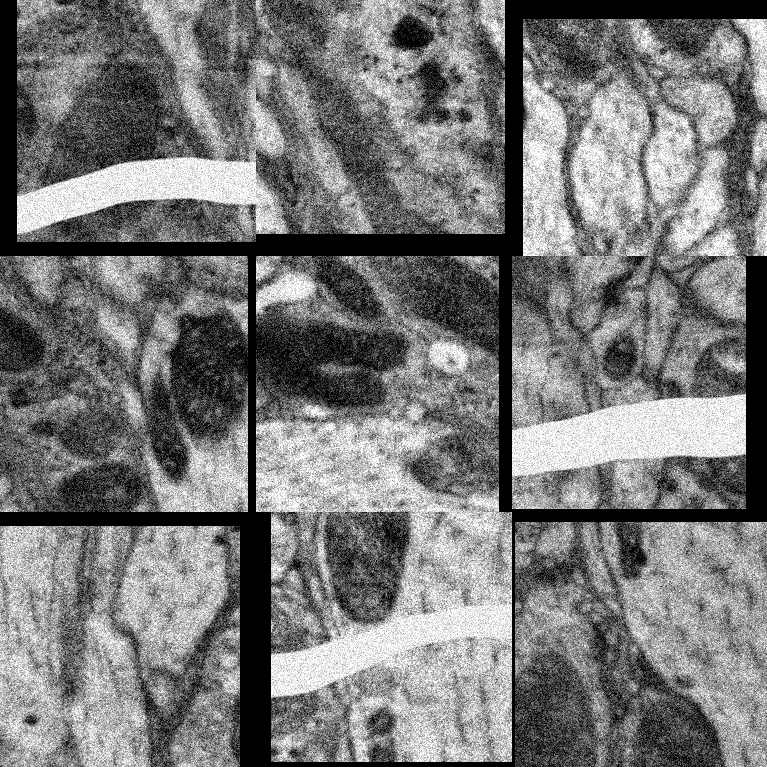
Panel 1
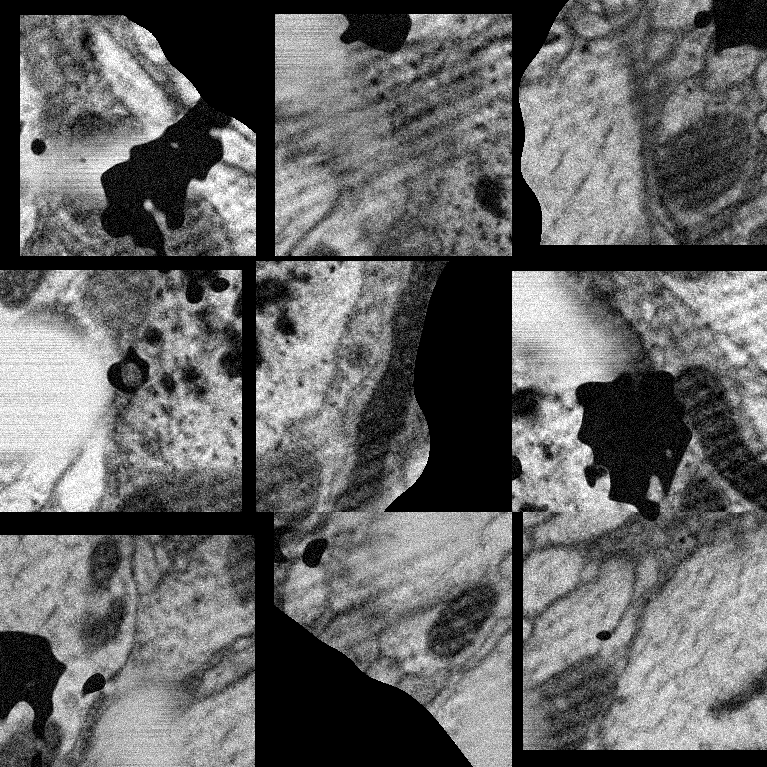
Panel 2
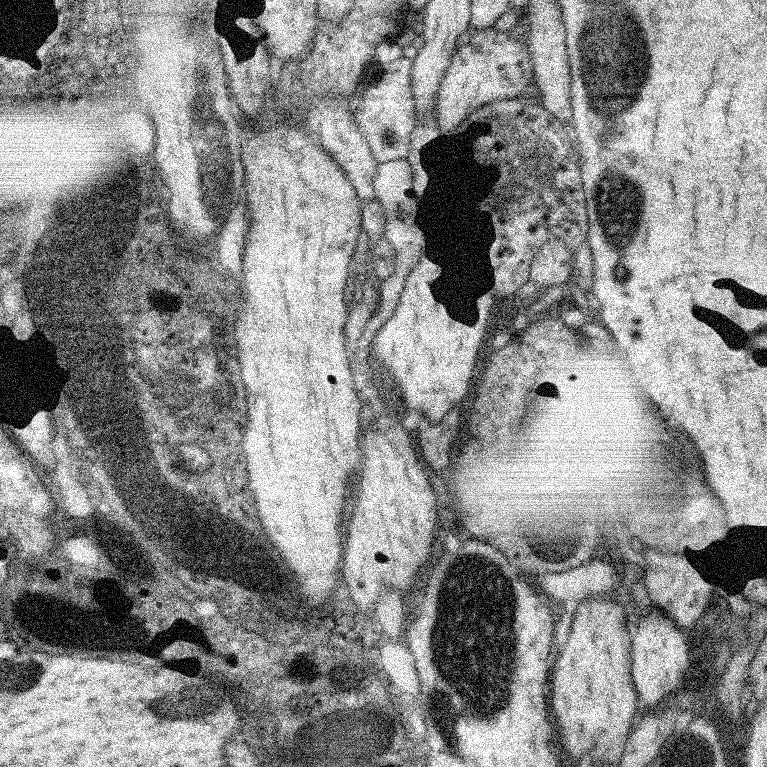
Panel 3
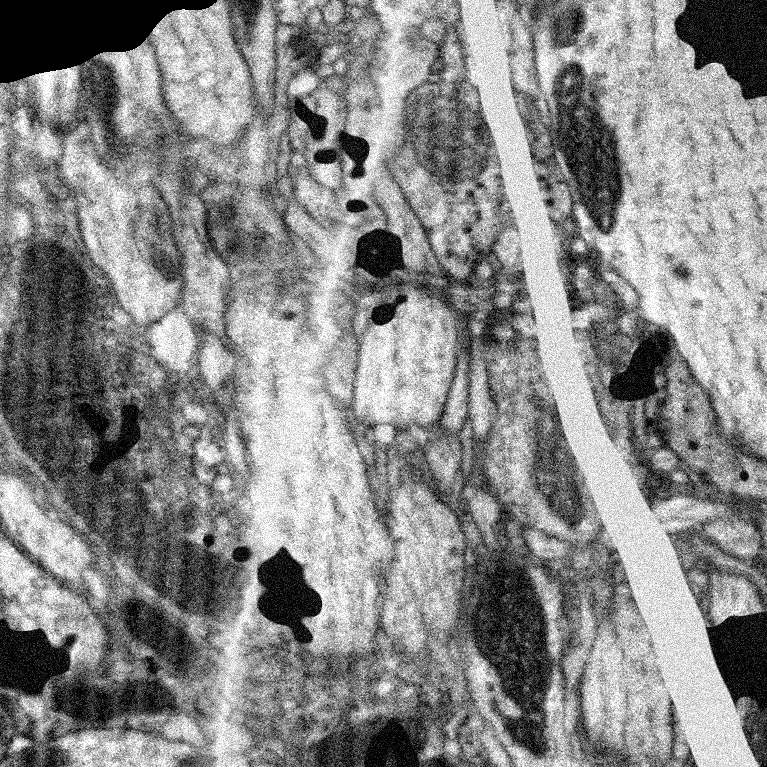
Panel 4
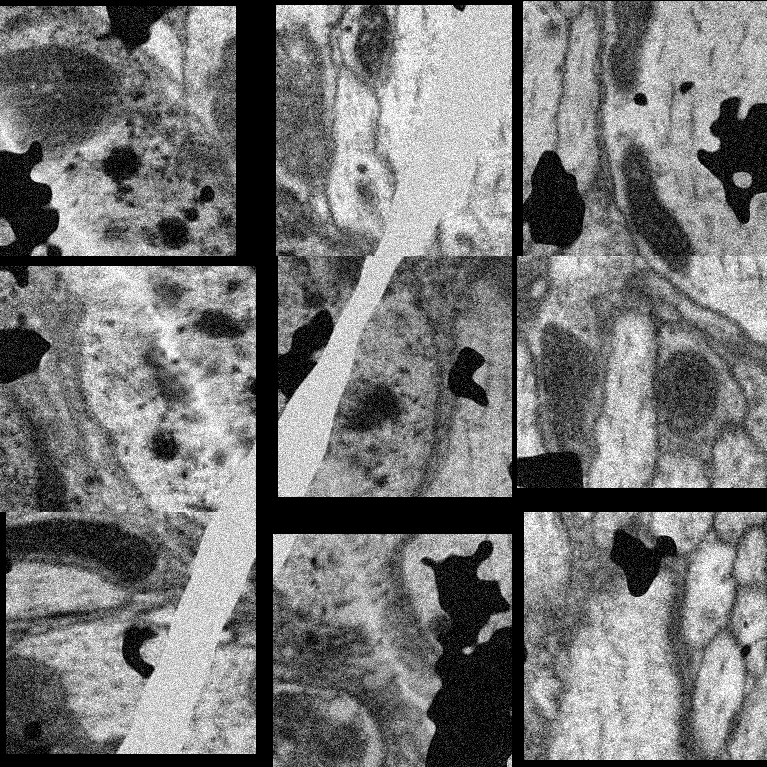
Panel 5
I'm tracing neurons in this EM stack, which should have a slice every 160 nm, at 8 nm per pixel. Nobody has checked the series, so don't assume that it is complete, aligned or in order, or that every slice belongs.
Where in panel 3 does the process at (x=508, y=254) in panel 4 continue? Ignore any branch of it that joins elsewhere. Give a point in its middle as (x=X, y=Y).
(x=553, y=265)

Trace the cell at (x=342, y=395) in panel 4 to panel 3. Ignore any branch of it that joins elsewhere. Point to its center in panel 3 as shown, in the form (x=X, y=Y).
(x=395, y=187)

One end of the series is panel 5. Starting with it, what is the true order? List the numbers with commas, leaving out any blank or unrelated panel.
5, 2, 1, 3, 4

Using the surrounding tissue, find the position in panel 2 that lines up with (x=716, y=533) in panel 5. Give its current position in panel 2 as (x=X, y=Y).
(x=758, y=63)

